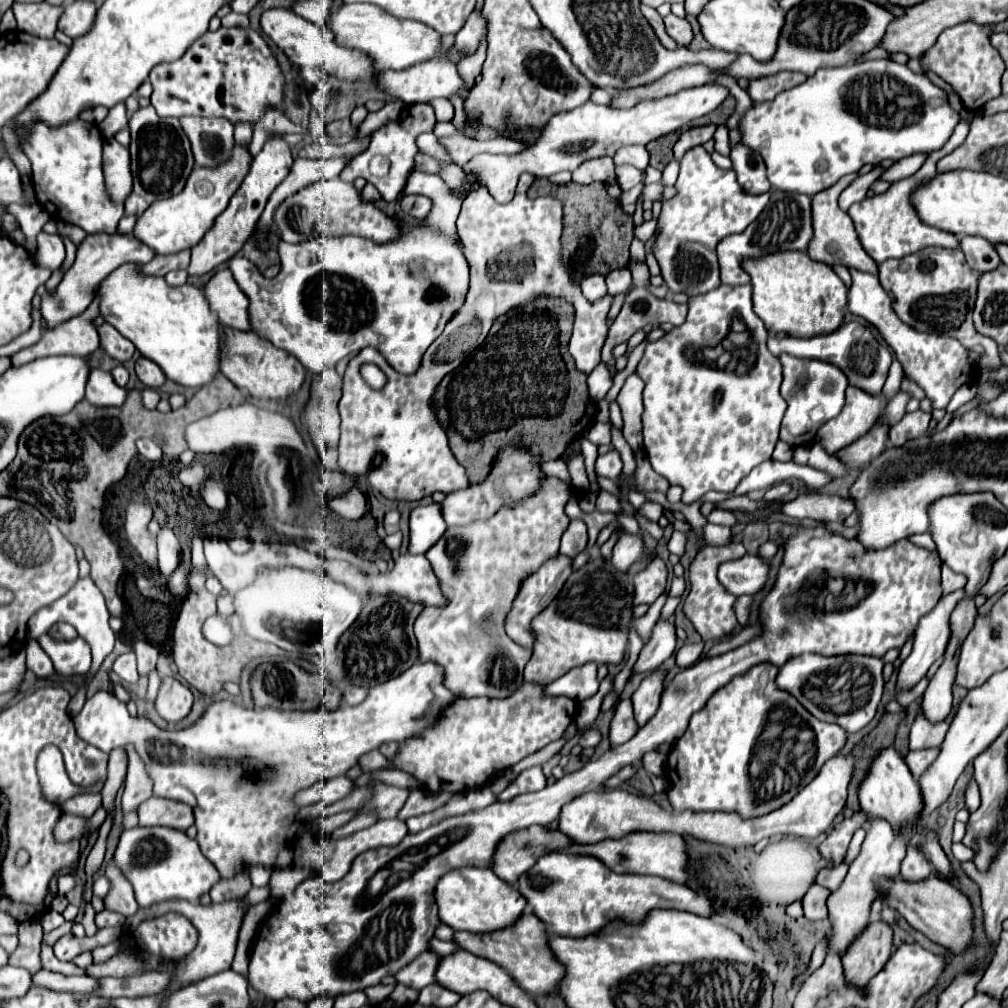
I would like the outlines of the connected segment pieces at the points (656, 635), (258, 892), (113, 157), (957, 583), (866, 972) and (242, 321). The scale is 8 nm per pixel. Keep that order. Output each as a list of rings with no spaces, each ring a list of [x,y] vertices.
[[[659,621],[653,629],[653,635],[649,643],[641,649],[637,663],[633,665],[633,675],[635,673],[647,673],[657,669],[665,659],[669,659],[669,653],[675,651],[675,625],[671,621]]]
[[[265,885],[265,887],[253,887],[253,889],[247,893],[247,901],[249,901],[249,905],[257,905],[257,903],[265,901],[269,895],[271,895],[269,885]]]
[[[107,139],[103,145],[103,175],[105,189],[111,201],[125,203],[133,189],[129,169],[129,149],[119,145],[115,139]]]
[[[943,565],[943,595],[945,593],[953,593],[955,589],[965,587],[965,583],[967,583],[967,577],[965,575],[955,573],[947,565]]]
[[[871,921],[843,953],[843,969],[847,973],[847,981],[855,981],[855,985],[867,985],[867,981],[883,967],[883,963],[887,963],[887,957],[891,957],[891,939],[893,931],[885,921]]]
[[[227,267],[213,273],[213,277],[203,287],[205,299],[209,303],[209,309],[213,315],[217,315],[223,325],[239,329],[239,331],[251,331],[247,307],[249,301],[245,293],[235,283],[231,271]]]

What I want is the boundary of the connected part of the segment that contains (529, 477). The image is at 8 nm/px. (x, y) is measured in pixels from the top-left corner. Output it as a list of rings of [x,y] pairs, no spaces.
[[[515,447],[503,449],[499,455],[499,461],[495,461],[495,469],[491,469],[489,477],[483,483],[479,483],[477,487],[453,491],[441,501],[443,519],[447,525],[467,525],[475,519],[491,517],[505,501],[515,501],[519,497],[533,493],[541,477],[543,477],[543,473],[539,473],[539,463],[533,461],[531,451],[523,451],[523,449],[515,449]]]

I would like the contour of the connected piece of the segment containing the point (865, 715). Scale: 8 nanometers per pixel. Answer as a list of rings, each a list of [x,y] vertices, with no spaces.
[[[803,653],[789,659],[777,677],[777,685],[789,691],[813,717],[837,723],[845,731],[855,733],[863,729],[873,717],[883,693],[883,661],[877,657],[861,655],[833,655],[825,657],[819,653]]]

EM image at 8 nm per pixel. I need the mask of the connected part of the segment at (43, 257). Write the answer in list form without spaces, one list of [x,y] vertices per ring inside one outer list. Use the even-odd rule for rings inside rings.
[[[39,233],[37,237],[37,253],[35,253],[35,263],[41,267],[47,267],[51,271],[59,269],[65,259],[65,245],[59,235],[47,235]]]

